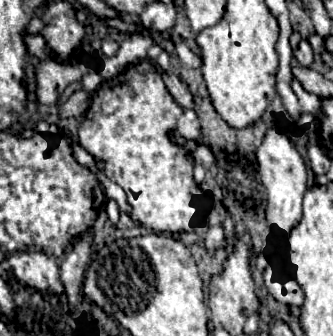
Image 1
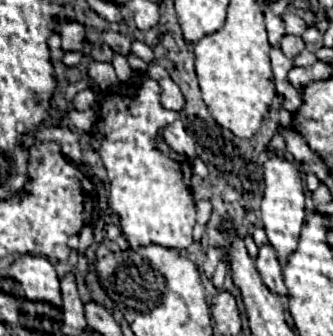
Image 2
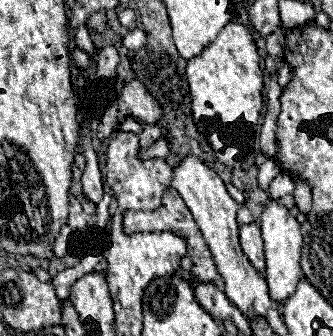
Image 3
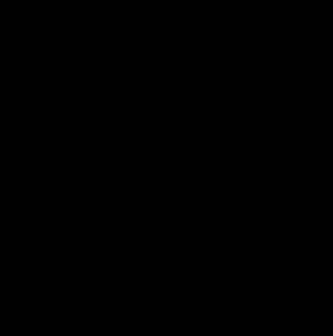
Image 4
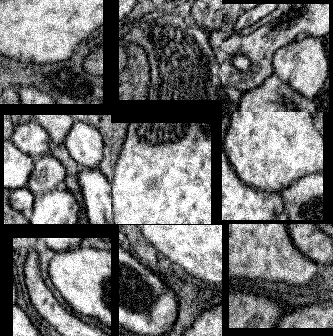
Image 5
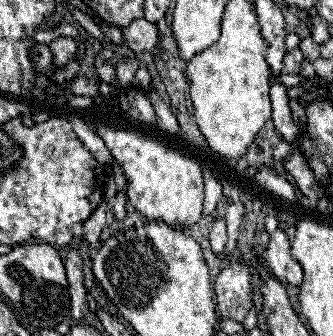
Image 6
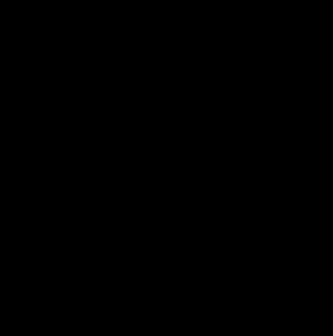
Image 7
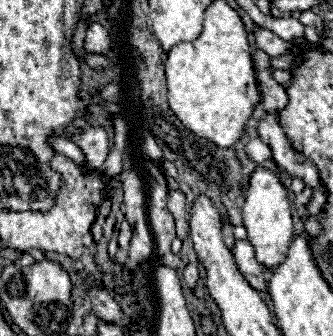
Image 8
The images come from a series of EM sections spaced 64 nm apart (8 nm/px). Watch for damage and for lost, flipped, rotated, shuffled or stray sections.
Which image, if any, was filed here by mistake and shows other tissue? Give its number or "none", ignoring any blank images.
5

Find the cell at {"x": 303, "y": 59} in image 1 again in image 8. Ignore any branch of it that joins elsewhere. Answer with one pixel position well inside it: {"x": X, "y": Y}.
{"x": 268, "y": 42}

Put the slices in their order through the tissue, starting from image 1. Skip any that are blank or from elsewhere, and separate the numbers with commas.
1, 6, 2, 8, 3

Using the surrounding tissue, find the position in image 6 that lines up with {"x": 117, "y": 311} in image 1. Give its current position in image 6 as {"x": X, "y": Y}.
{"x": 119, "y": 305}

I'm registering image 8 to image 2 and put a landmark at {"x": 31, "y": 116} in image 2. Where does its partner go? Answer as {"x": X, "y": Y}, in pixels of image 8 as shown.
{"x": 43, "y": 114}

